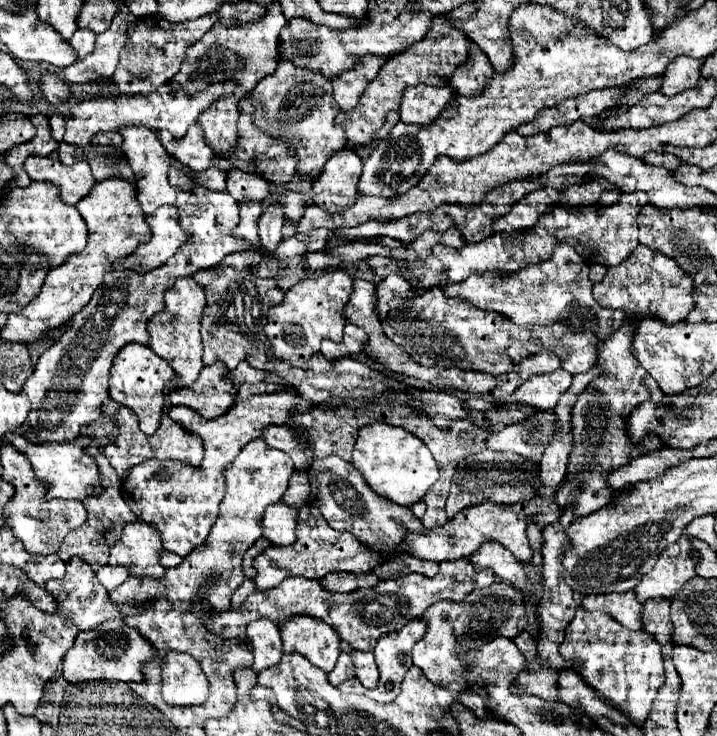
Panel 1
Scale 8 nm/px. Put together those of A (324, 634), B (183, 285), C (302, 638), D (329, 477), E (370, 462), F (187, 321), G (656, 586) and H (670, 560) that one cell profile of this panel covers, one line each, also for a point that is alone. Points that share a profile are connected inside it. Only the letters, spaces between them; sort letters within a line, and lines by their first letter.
A C
B F
D
E
G H

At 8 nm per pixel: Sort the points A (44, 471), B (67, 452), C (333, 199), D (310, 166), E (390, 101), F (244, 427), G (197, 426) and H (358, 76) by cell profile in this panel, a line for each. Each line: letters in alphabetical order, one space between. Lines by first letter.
A B
C
D
E
F G
H

